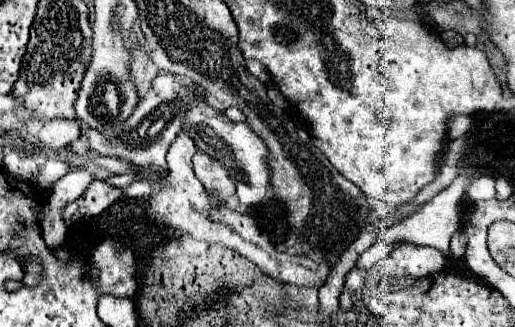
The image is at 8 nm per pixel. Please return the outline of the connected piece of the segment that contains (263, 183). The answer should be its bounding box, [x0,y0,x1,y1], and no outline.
[182,100,270,206]

